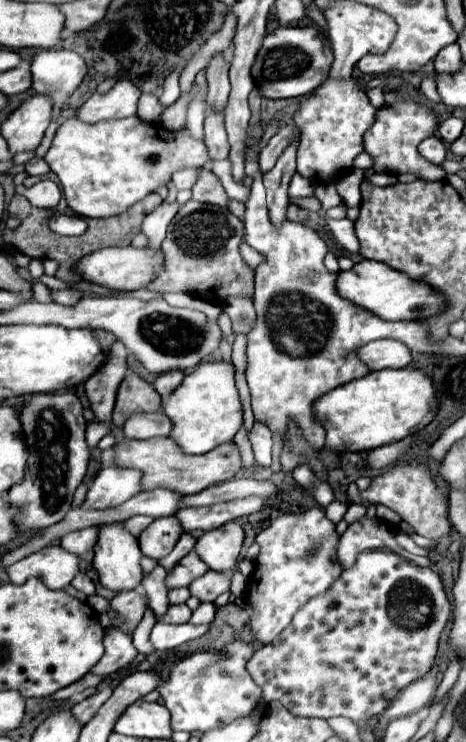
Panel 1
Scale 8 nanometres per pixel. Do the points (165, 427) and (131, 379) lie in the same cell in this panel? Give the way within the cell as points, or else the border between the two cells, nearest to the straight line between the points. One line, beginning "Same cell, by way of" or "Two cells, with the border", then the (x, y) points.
Two cells, with the border (119, 430), (123, 428), (125, 422), (134, 413), (163, 412)

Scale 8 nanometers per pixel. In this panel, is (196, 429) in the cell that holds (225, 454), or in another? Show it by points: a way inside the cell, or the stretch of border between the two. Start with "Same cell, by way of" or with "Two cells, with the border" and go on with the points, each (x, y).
Two cells, with the border (170, 436), (182, 448), (182, 451), (188, 455), (208, 453), (208, 451), (224, 443), (233, 441)

